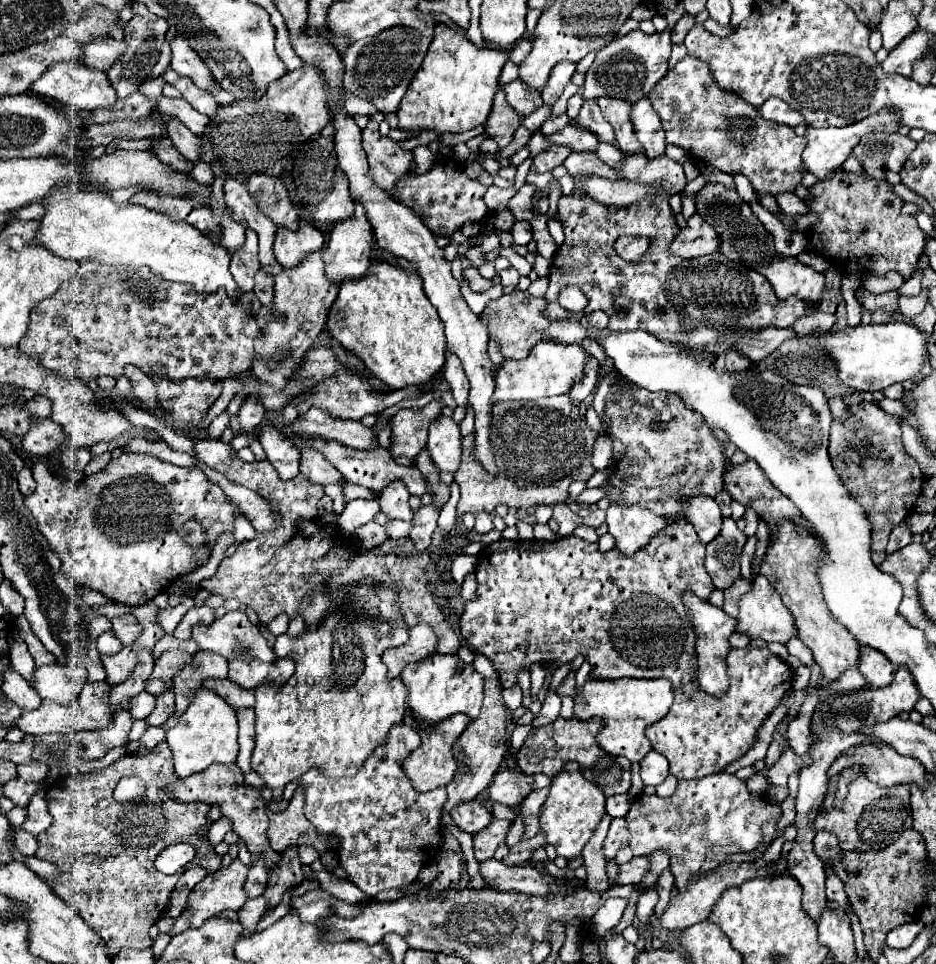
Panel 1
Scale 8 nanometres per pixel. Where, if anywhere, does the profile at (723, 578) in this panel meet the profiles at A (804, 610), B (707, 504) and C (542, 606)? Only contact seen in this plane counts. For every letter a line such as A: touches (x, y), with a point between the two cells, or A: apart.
A: apart
B: touches (718, 534)
C: touches (705, 567)

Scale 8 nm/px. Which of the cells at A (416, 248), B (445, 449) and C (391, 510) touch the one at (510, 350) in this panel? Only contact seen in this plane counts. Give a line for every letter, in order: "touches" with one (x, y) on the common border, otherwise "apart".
A: touches (485, 326)
B: apart
C: apart

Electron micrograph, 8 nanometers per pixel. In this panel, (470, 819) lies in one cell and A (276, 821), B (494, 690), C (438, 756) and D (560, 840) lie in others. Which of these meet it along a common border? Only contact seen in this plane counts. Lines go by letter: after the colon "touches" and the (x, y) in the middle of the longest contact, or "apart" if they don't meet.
A: apart
B: touches (461, 801)
C: apart
D: apart

